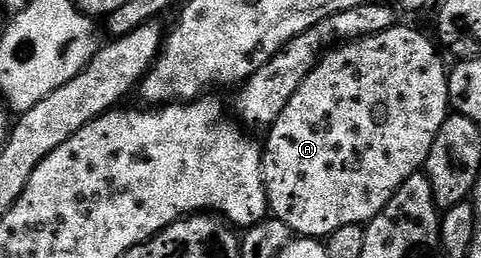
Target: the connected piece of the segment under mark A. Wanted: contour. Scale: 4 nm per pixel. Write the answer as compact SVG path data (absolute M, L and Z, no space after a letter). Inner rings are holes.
M400 24L368 38L356 38L346 44L336 45L320 58L313 72L309 72L309 76L301 84L301 88L297 88L289 104L285 104L285 112L281 112L281 116L277 116L275 123L266 131L267 142L265 141L263 146L263 179L270 213L277 220L281 220L281 224L288 226L292 235L326 240L330 234L337 232L337 228L363 226L372 222L383 211L385 204L393 200L397 188L401 188L401 184L405 184L409 176L420 173L426 167L429 148L433 148L433 140L437 140L437 132L441 132L441 124L445 124L451 110L447 83L449 70L446 65L443 67L444 55L440 47L432 39L431 42L421 31L410 30L406 24Z

